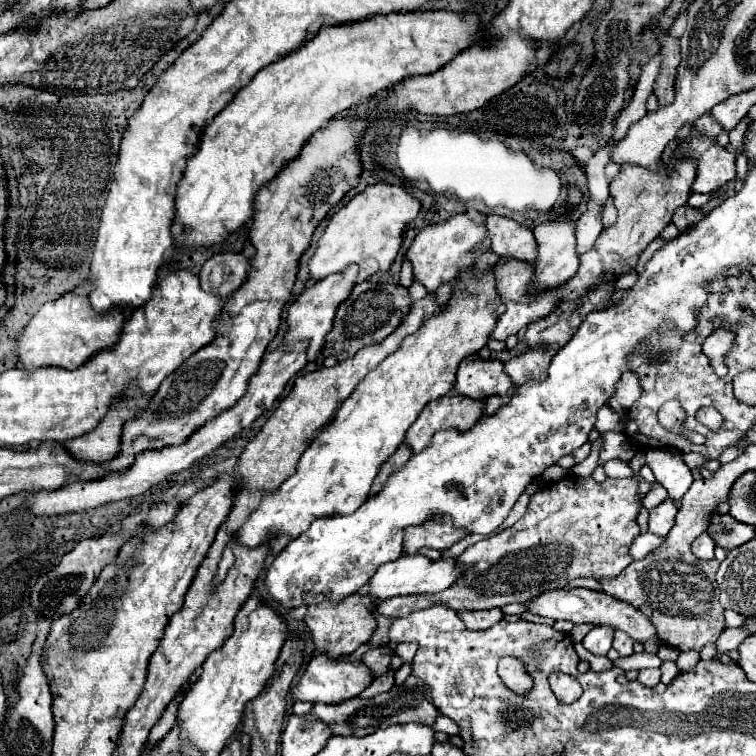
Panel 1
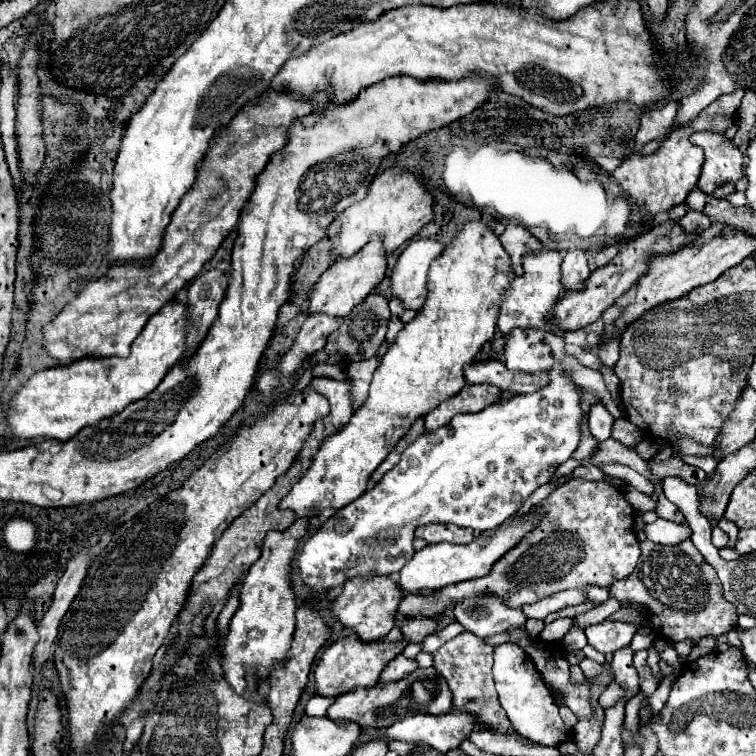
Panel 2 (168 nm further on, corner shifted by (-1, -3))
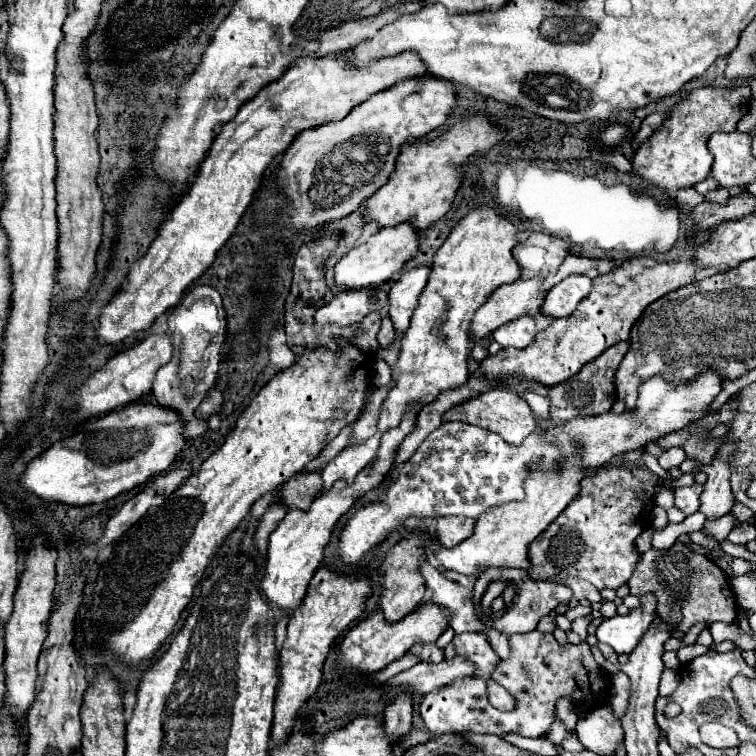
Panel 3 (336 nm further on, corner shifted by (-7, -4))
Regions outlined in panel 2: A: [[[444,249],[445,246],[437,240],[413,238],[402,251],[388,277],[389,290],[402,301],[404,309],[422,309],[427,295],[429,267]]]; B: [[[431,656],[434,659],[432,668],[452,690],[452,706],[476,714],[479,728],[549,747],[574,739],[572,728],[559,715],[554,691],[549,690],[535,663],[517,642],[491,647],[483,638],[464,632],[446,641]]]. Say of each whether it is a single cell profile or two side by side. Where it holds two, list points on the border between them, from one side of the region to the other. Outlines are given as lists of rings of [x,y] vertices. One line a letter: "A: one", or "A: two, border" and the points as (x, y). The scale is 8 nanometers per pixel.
A: one
B: two, border (495, 647), (492, 656), (492, 678), (496, 698), (511, 726), (530, 741)

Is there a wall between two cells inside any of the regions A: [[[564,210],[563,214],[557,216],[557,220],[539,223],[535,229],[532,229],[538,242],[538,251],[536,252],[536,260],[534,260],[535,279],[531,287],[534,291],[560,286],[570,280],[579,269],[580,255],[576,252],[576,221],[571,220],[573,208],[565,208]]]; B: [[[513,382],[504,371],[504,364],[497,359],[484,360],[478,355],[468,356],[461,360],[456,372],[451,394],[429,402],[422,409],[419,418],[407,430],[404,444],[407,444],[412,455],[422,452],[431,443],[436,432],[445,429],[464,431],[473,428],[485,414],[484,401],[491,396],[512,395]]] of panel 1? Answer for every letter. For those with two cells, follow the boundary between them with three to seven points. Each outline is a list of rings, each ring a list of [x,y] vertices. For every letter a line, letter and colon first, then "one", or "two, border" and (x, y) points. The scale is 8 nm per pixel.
A: one
B: two, border (451, 394), (467, 398), (483, 401)

